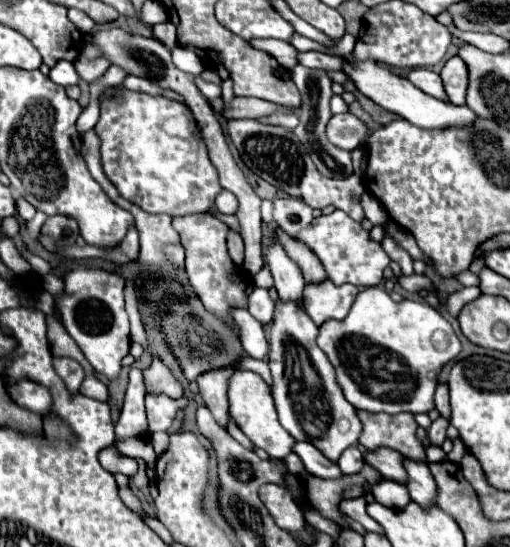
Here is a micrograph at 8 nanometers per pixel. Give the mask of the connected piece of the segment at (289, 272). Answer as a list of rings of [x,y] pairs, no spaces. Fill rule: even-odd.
[[[268,225],[268,233],[272,235],[272,243],[266,249],[266,265],[274,277],[274,287],[282,301],[300,301],[302,289],[306,285],[300,267],[286,255],[282,243],[276,235],[276,225]]]

